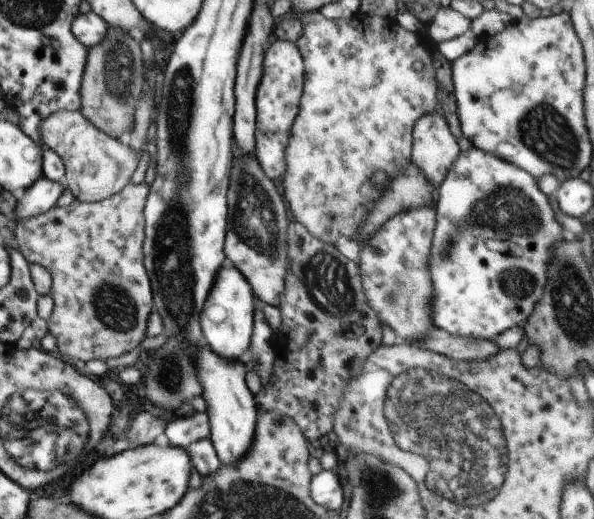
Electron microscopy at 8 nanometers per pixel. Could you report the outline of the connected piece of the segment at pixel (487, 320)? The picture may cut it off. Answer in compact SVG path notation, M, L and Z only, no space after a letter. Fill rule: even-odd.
M474 146L468 151L460 150L458 159L435 194L436 227L430 247L430 273L434 289L434 301L430 303L432 321L438 329L444 329L454 337L495 342L500 333L515 325L522 326L532 315L546 289L546 271L552 261L553 247L562 243L568 233L557 221L548 195L541 191L533 175ZM488 239L508 239L522 249L522 255L516 257L514 253L488 249Z

